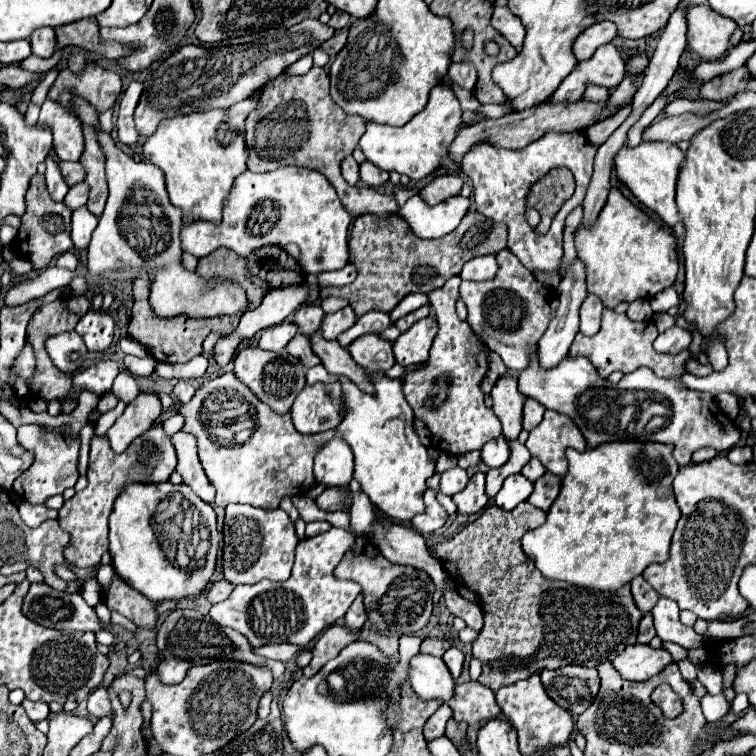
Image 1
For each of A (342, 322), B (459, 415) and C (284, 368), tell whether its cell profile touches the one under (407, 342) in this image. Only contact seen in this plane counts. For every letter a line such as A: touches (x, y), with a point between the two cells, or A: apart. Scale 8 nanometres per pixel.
A: apart
B: touches (432, 342)
C: apart

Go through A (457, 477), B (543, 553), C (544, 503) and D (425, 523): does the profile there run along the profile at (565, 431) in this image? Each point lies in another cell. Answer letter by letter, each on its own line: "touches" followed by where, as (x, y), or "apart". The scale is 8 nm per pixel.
A: apart
B: touches (566, 456)
C: touches (553, 473)
D: apart

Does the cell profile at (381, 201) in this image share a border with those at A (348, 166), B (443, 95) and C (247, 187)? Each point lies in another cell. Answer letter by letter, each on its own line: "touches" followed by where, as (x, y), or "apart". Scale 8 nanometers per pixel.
A: touches (342, 174)
B: touches (363, 133)
C: touches (308, 169)

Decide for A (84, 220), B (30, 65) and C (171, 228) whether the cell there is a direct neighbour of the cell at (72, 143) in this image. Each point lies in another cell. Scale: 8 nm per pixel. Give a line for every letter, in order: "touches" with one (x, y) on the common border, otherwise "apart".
A: apart
B: apart
C: touches (78, 117)

